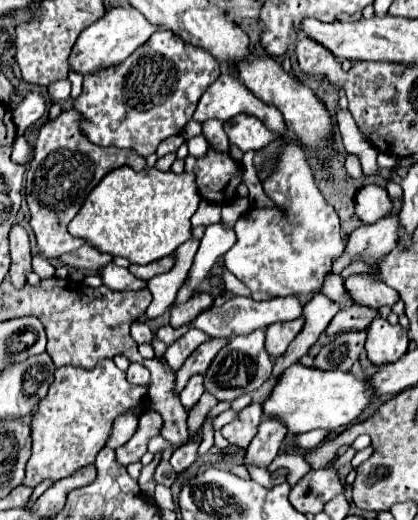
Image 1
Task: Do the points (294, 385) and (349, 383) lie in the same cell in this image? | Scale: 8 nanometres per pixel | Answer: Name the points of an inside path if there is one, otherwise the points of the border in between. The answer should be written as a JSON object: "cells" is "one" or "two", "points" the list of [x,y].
{"cells":"one","points":[[319,392]]}

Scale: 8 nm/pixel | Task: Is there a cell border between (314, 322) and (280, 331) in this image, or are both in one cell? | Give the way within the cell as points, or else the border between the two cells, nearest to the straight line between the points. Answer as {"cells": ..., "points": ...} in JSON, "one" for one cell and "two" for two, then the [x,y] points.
{"cells":"two","points":[[273,360],[282,356],[287,351],[289,344],[302,332],[304,328],[304,319],[302,317]]}

